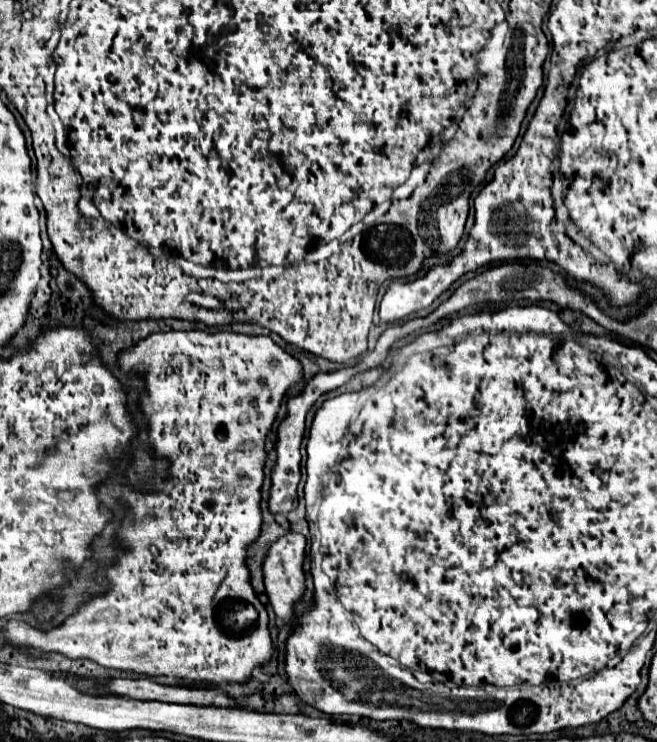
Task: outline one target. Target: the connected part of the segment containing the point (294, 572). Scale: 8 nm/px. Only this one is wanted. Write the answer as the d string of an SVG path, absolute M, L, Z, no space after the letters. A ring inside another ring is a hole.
M287 532L277 542L271 544L267 556L263 560L263 580L269 602L279 620L291 622L293 618L293 604L303 596L305 590L305 574L303 574L303 560L305 560L305 538L295 532Z

